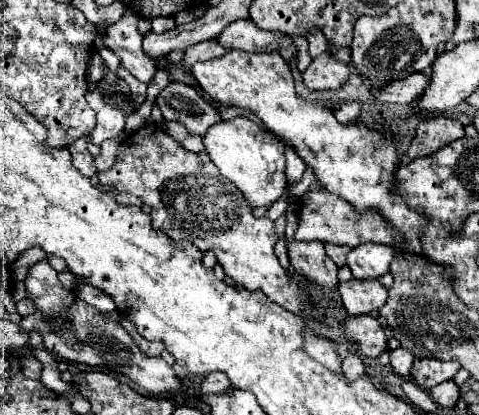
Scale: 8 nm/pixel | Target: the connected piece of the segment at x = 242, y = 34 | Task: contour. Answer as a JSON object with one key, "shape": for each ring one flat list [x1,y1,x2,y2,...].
{"shape":[[235,21,223,29,217,41,225,49,241,49,247,53,263,53,277,51,289,65,297,61,297,45,291,35,271,33,259,29,253,21]]}

